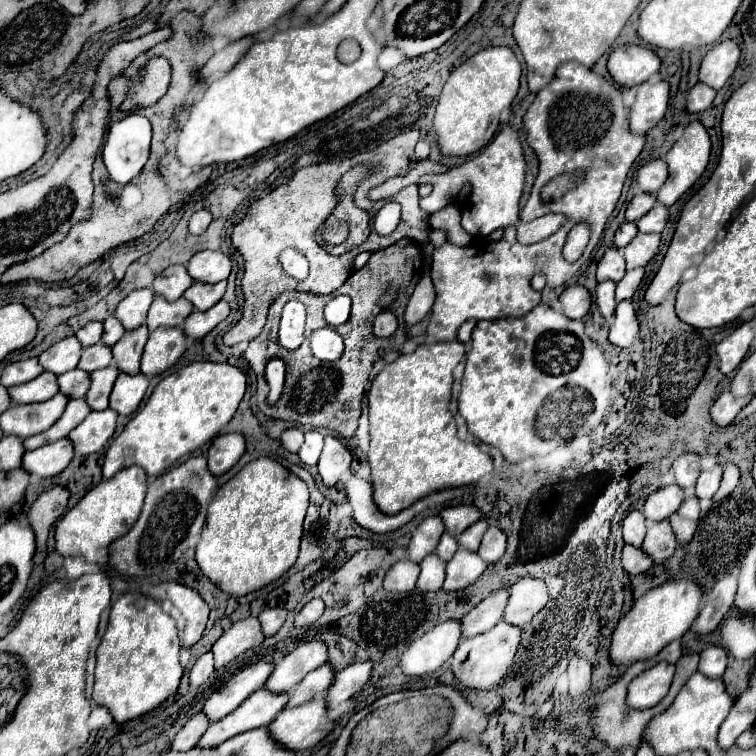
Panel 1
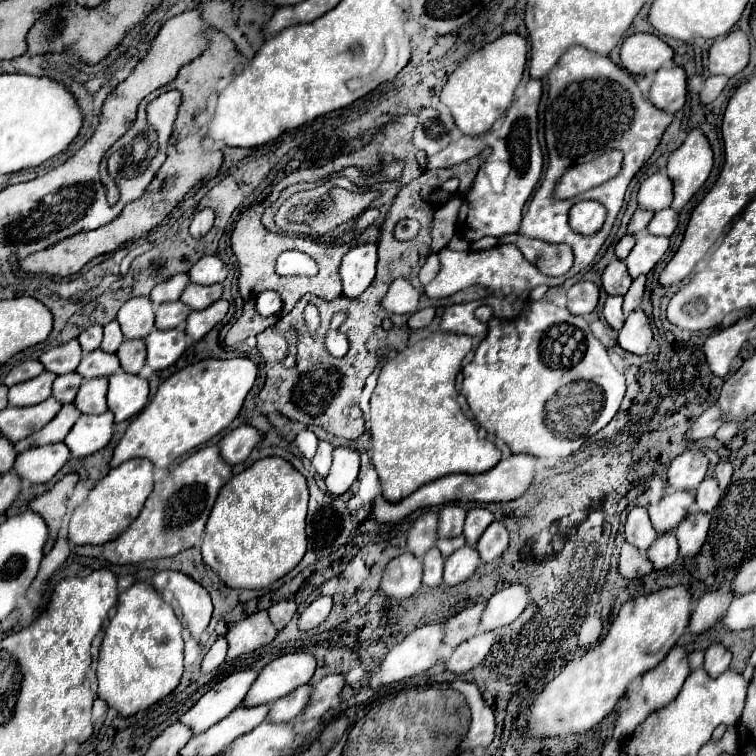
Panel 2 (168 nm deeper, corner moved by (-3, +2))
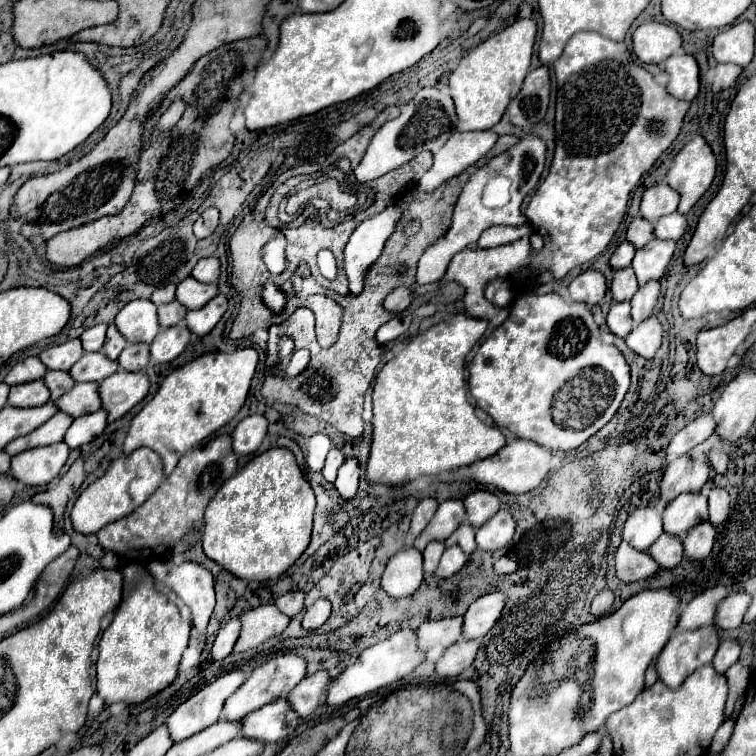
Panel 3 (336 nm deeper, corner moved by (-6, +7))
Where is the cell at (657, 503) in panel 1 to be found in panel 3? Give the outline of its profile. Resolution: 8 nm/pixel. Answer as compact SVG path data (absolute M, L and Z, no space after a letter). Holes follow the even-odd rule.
M682 493L664 509L664 531L684 537L694 525L708 519L708 499L702 493Z

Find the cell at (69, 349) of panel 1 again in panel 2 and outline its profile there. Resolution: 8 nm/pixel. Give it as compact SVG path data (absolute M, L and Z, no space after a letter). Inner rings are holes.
M79 340L55 346L55 348L43 352L39 356L41 364L49 372L53 372L53 370L73 370L75 372L79 362L81 362L81 358L83 358L83 348L81 348Z

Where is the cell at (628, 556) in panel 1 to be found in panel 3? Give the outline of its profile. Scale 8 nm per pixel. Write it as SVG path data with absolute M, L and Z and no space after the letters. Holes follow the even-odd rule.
M626 541L620 543L616 549L616 575L624 583L648 579L658 571L656 561L650 557L650 553L632 549Z

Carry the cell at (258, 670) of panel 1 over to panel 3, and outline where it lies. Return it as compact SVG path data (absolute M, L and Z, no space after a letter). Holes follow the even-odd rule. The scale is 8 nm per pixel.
M230 671L212 685L192 695L182 705L178 705L176 711L164 723L168 727L170 739L174 743L184 741L216 723L224 701L242 685L244 679L246 675L242 671Z

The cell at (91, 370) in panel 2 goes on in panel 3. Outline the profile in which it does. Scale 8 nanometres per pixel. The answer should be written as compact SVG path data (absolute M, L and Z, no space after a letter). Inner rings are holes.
M84 353L80 357L78 363L74 363L74 367L70 369L70 375L74 381L94 381L100 383L106 377L110 377L112 373L116 373L118 363L116 361L108 361L104 357L104 353Z

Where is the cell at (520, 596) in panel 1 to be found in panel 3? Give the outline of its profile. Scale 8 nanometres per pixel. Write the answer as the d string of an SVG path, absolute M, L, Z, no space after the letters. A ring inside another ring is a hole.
M500 591L478 597L464 613L460 637L468 641L484 637L492 629L492 625L498 621L502 607L504 607L504 593Z

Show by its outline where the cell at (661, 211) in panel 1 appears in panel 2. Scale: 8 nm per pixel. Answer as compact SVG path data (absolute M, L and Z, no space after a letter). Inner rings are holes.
M665 208L665 210L659 210L655 212L655 216L651 218L649 226L647 226L647 232L649 234L655 234L655 236L671 236L673 230L677 228L677 212L671 210L671 208Z

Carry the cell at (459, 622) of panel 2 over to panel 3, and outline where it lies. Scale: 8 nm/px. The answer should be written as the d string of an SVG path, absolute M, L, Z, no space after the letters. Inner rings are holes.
M448 617L440 621L426 621L416 629L416 641L422 651L430 649L448 649L460 637L462 617Z

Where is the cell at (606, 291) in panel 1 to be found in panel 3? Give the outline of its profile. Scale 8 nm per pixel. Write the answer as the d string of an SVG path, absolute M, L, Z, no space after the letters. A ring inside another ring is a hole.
M630 301L612 303L608 313L608 327L614 335L626 339L626 335L634 329L634 321L630 317Z

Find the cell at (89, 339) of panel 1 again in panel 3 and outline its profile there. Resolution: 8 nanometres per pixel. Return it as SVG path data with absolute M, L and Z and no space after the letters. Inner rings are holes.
M94 325L92 329L86 329L80 335L80 341L82 341L82 347L86 353L100 351L104 345L104 339L106 339L106 325Z

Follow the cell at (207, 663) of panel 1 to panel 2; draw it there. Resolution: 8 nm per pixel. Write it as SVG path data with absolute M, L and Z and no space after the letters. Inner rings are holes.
M219 638L211 650L207 652L207 656L203 658L203 664L201 664L201 672L211 672L215 670L227 656L227 640L225 638Z

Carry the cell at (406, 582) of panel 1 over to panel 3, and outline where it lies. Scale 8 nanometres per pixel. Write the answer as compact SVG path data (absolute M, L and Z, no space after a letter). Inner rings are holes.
M406 547L388 561L382 575L382 589L394 599L410 597L420 587L422 579L422 553Z

